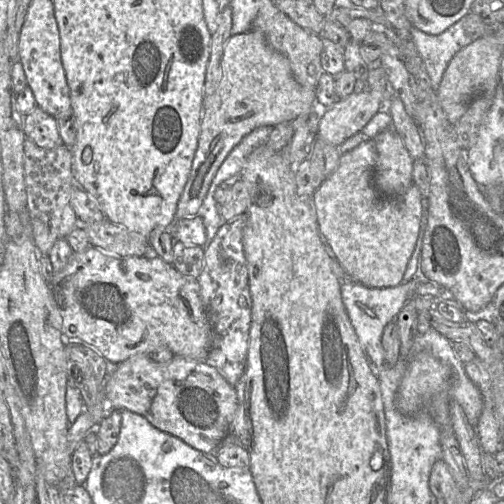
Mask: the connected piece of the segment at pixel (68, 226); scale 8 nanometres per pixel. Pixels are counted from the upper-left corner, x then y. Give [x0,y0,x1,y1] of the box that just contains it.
[23,138,78,255]

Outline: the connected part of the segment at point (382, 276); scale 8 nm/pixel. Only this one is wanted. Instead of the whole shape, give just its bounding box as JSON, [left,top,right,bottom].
[312,139,422,288]

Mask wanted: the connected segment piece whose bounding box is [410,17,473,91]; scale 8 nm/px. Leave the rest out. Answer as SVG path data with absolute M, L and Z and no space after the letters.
M464 17L437 35L425 33L414 26L411 27L410 33L415 48L424 62L431 87L438 91L453 56L473 41L464 29Z

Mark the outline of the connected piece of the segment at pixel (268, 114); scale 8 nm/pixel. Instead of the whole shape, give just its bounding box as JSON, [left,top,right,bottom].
[175,30,318,220]

